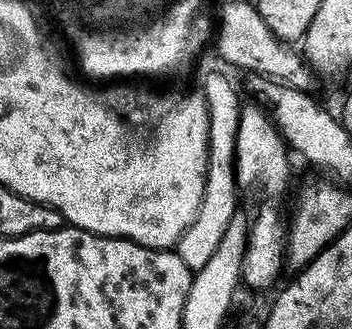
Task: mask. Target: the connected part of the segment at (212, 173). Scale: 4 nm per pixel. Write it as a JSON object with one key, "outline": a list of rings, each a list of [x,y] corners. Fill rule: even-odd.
{"outline":[[[210,70],[202,78],[200,93],[206,100],[208,108],[208,136],[206,137],[206,183],[202,193],[202,203],[198,215],[191,220],[189,228],[178,237],[176,252],[190,271],[204,268],[208,264],[212,252],[216,252],[216,244],[224,236],[232,216],[239,209],[238,194],[240,187],[234,171],[236,156],[236,132],[240,128],[243,101],[238,100],[238,90],[234,82],[222,70]]]}

